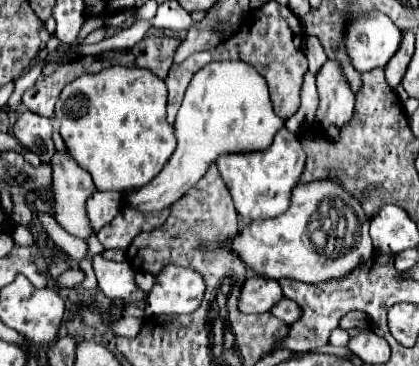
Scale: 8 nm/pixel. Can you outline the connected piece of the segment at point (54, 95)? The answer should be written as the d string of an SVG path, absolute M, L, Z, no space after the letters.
M85 57L57 67L55 73L51 73L45 81L33 85L23 93L23 107L41 117L51 117L63 87L81 75L85 75Z

